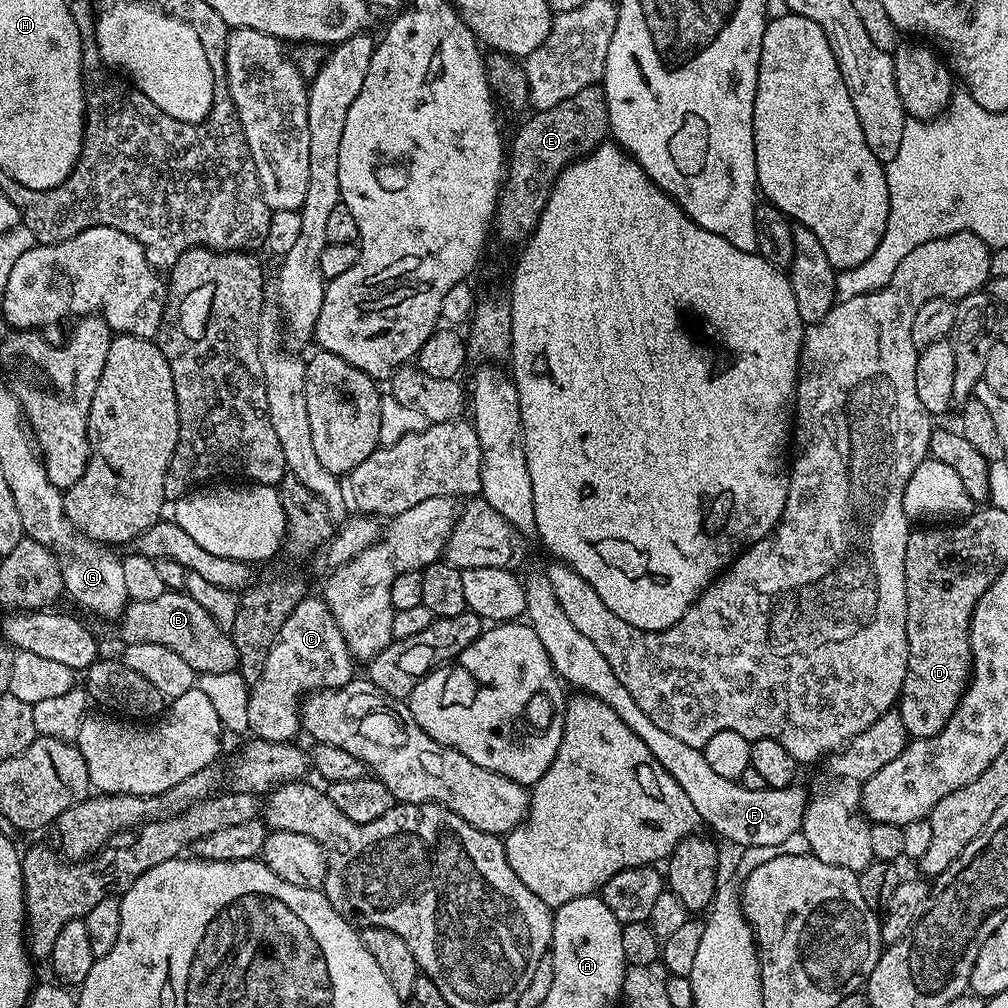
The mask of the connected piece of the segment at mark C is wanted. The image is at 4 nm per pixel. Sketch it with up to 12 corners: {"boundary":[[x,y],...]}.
{"boundary":[[305,598],[248,694],[251,735],[297,739],[313,692],[354,678],[323,599]]}

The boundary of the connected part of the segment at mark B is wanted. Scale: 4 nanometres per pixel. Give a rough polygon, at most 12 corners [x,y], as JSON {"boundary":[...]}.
{"boundary":[[183,590],[129,600],[125,645],[157,643],[196,674],[237,671],[231,635]]}

